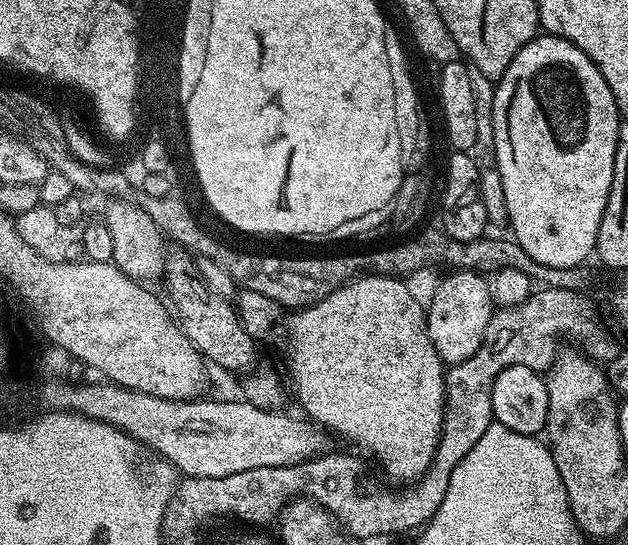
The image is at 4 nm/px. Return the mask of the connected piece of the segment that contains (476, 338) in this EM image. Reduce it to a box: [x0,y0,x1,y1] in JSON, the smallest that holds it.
[426,270,493,366]

